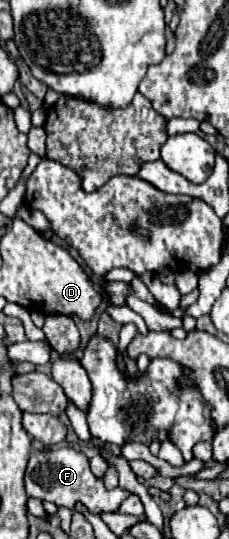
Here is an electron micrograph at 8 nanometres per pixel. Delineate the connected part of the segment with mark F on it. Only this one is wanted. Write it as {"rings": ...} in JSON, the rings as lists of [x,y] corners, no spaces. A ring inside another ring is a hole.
{"rings":[[[70,446],[58,448],[58,450],[40,450],[40,452],[34,452],[30,456],[24,480],[26,480],[26,494],[28,496],[34,496],[38,500],[50,500],[56,506],[66,506],[66,508],[72,508],[74,502],[80,500],[94,514],[116,512],[118,506],[122,504],[122,500],[130,496],[130,492],[124,490],[124,488],[114,488],[114,490],[108,492],[104,488],[104,482],[98,480],[90,472],[88,458],[82,452],[78,452],[78,450],[70,448]]]}

